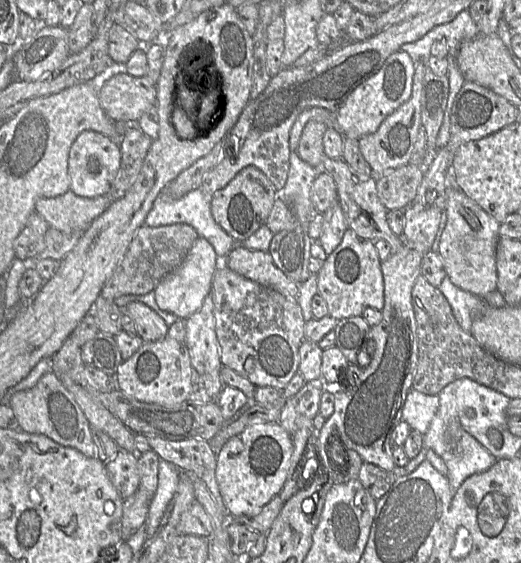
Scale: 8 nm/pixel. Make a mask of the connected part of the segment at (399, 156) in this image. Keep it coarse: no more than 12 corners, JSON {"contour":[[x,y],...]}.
{"contour":[[426,64],[410,98],[359,139],[374,176],[410,162],[421,122]]}

